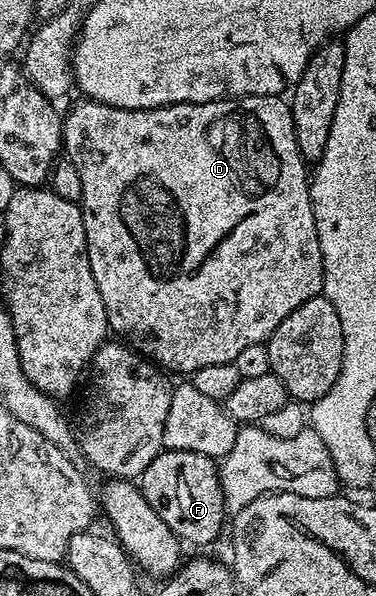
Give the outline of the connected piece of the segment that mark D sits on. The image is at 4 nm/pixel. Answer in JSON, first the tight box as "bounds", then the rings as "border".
{"bounds":[61,96,325,375],"border":[[[284,96],[235,97],[223,101],[185,101],[181,105],[160,105],[157,109],[124,109],[123,107],[104,105],[102,101],[81,99],[81,102],[69,114],[67,112],[64,114],[61,140],[64,156],[75,167],[75,171],[79,171],[79,179],[83,183],[79,204],[83,215],[83,227],[87,235],[87,259],[91,263],[91,275],[95,275],[95,287],[99,287],[99,295],[103,295],[103,307],[107,311],[109,328],[114,334],[118,333],[117,337],[122,342],[128,343],[137,353],[156,363],[162,370],[168,371],[170,374],[192,375],[195,371],[199,371],[199,367],[215,367],[215,363],[233,363],[235,355],[239,355],[247,347],[266,344],[269,336],[275,331],[275,327],[279,327],[279,323],[283,323],[283,319],[287,319],[287,315],[291,315],[291,311],[295,311],[295,307],[307,303],[307,299],[316,297],[322,292],[325,284],[323,255],[319,251],[319,235],[315,231],[315,211],[313,210],[313,200],[309,194],[311,177],[308,172],[305,174],[307,162],[299,151],[293,112],[289,109],[289,101]]]}

